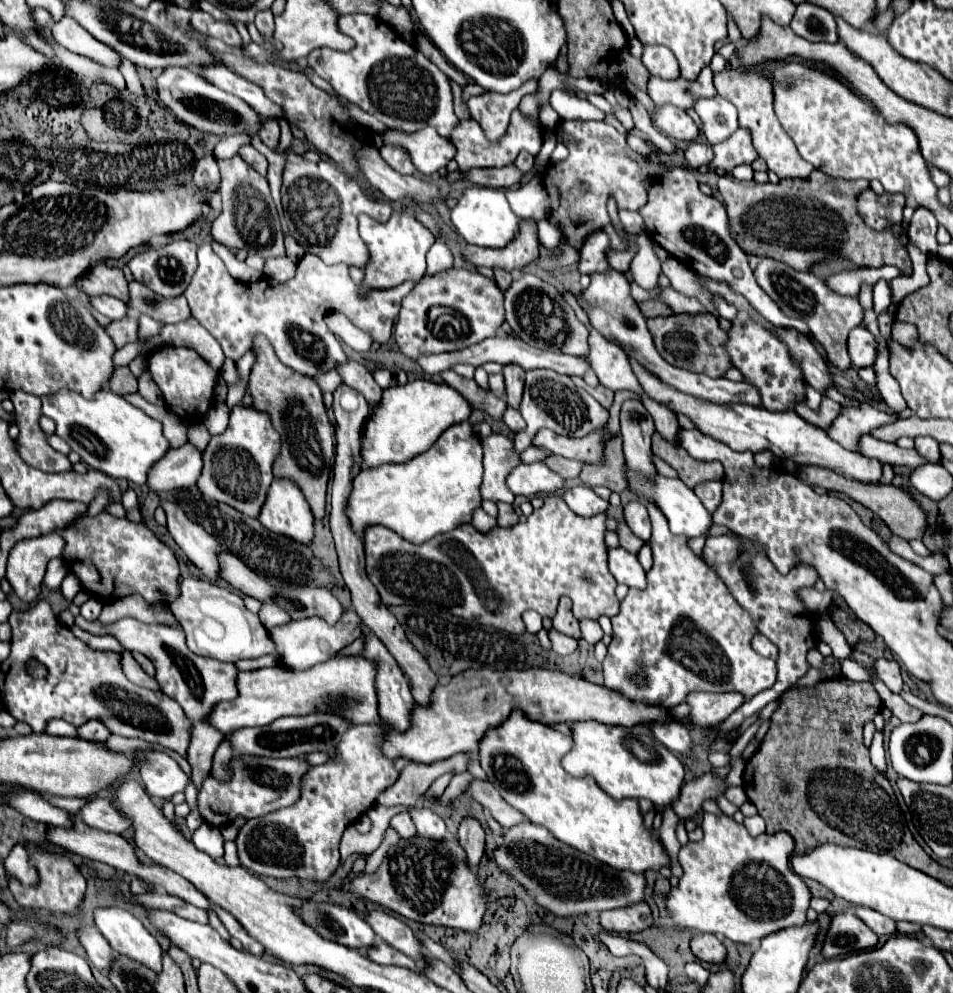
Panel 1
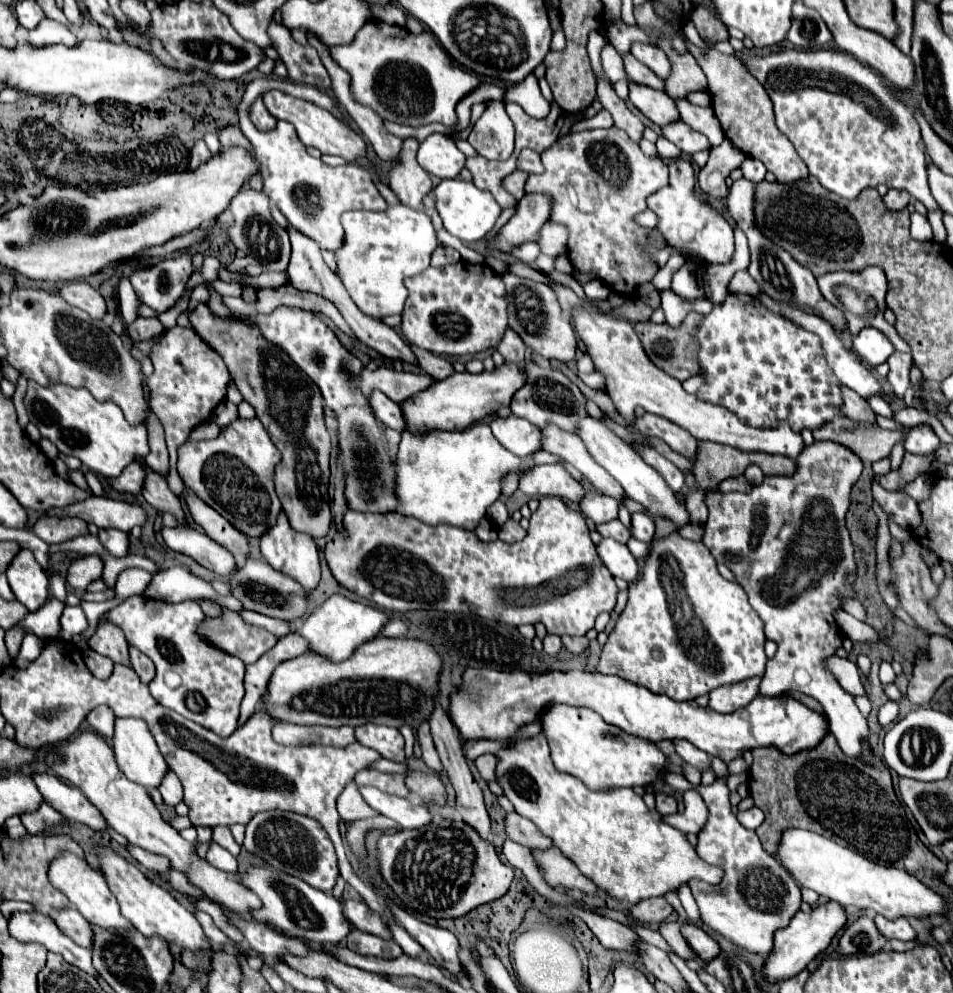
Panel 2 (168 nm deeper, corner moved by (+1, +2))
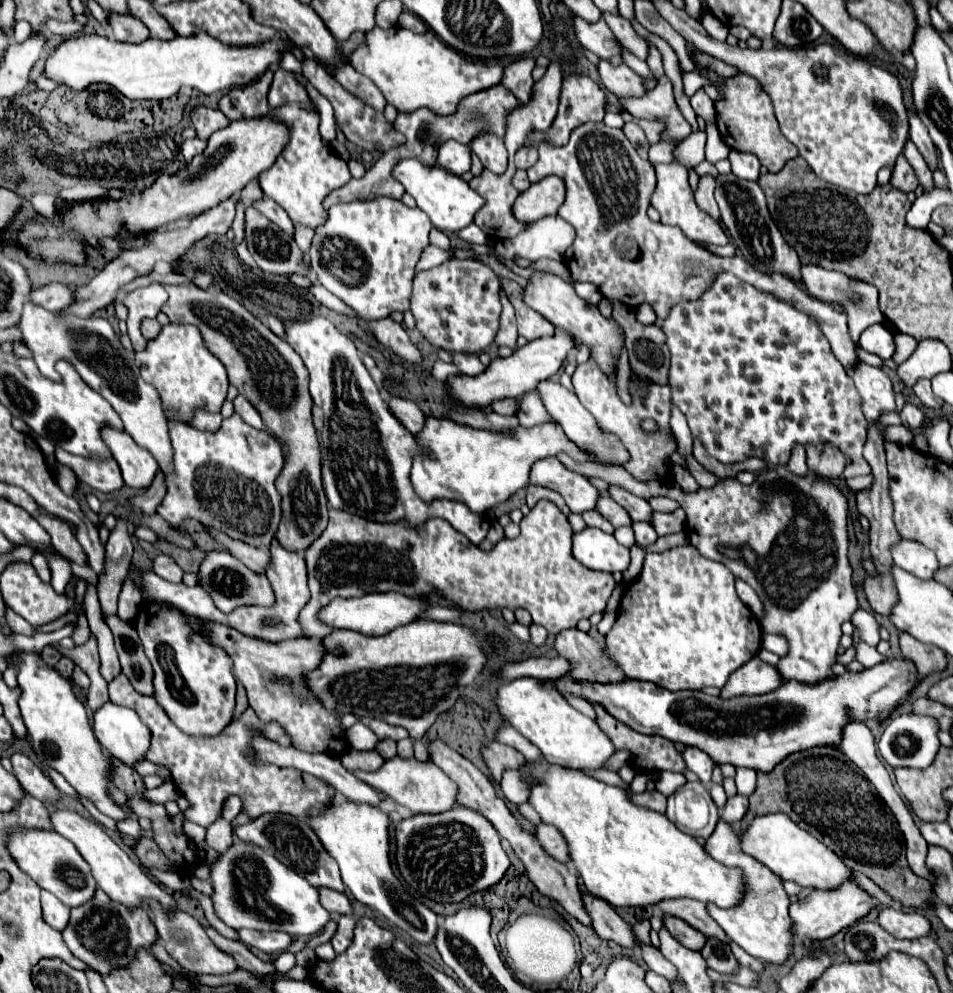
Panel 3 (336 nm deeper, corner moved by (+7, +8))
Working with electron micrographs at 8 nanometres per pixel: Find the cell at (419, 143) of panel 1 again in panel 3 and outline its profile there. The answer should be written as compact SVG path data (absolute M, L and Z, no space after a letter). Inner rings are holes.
M447 141L439 147L437 165L451 171L453 175L463 175L471 169L471 149L469 145L461 145L457 141Z

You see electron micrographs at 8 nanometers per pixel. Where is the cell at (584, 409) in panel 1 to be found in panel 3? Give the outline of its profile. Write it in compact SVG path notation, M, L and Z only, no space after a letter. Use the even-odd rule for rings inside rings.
M499 399L491 403L491 409L499 415L515 415L517 413L517 399Z

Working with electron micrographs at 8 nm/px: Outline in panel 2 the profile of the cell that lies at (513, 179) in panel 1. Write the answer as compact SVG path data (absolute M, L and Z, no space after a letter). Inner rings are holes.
M517 169L517 171L513 171L511 175L507 175L507 177L503 179L503 187L505 187L505 191L509 191L509 193L519 201L519 199L525 195L525 193L523 193L525 181L527 181L527 175Z

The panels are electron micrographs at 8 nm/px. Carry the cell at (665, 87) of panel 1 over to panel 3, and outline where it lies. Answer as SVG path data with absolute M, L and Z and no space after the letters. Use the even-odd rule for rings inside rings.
M575 15L571 19L571 27L573 27L575 39L583 47L593 51L597 57L609 59L611 55L619 55L621 53L619 41L615 41L615 35L611 33L611 29L607 27L607 23L603 19L599 23L587 23L579 15Z

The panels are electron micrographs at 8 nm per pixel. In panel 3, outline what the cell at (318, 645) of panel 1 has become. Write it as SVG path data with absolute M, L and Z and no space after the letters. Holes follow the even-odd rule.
M367 593L363 597L357 599L343 599L343 597L335 597L321 613L319 619L323 619L327 625L335 625L335 629L351 629L363 635L383 635L389 633L391 629L399 627L399 625L407 625L415 619L419 619L425 609L429 607L429 603L425 599L415 599L415 597L407 597L405 593Z

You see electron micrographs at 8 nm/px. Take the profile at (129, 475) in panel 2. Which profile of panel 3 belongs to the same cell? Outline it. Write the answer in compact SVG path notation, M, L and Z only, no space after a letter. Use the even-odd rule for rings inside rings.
M55 449L55 457L61 465L69 467L75 477L77 477L77 487L75 488L74 498L79 501L78 487L81 483L101 491L101 493L111 493L121 489L123 477L119 471L119 465L115 459L99 459L99 457L75 457L63 449Z

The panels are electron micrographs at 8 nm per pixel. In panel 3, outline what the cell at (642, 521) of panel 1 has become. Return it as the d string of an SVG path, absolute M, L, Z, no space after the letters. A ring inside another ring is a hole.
M633 523L633 531L635 531L637 543L643 545L643 547L657 541L657 533L655 533L653 525L649 525L649 523Z

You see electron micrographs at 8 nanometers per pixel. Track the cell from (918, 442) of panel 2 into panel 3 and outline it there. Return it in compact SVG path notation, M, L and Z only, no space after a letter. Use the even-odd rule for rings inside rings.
M905 403L903 409L901 409L901 421L907 429L915 429L915 427L921 427L923 425L923 419L925 419L925 413L913 405L913 403Z

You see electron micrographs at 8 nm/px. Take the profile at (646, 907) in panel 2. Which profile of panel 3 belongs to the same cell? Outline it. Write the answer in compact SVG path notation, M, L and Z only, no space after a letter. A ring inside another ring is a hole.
M669 899L661 901L659 909L663 913L671 913L683 921L687 921L691 927L701 931L705 937L717 937L723 943L729 943L729 937L725 931L713 921L713 917L707 913L707 905L701 901L691 901L691 899Z

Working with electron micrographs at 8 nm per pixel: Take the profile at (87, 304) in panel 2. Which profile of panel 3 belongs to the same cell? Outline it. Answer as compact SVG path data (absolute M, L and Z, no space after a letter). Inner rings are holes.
M51 283L39 289L31 291L31 301L35 301L35 305L57 313L59 309L65 309L67 305L71 305L75 287L73 285L61 285L61 283Z

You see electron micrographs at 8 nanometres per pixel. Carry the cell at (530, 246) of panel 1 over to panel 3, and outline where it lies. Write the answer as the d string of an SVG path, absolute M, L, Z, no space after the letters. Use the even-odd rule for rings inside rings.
M551 175L523 191L513 205L513 213L519 221L533 223L543 217L555 215L559 211L559 205L563 205L563 197L565 197L563 179Z

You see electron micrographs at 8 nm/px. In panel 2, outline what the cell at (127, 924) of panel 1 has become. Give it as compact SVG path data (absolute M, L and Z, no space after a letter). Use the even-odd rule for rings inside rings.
M71 853L59 855L49 867L49 881L69 897L71 905L77 907L77 911L91 925L105 927L105 929L123 929L123 931L131 929L131 923L119 913L119 903L117 903L117 899L113 899L109 887L105 883L105 877L101 873L97 873L95 869L91 869L87 861L75 857Z

